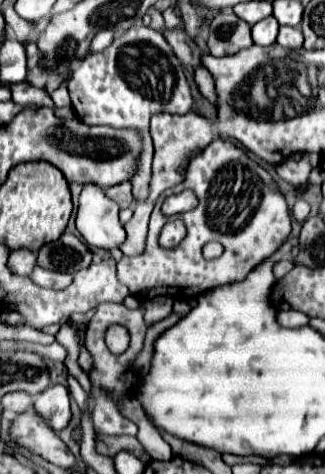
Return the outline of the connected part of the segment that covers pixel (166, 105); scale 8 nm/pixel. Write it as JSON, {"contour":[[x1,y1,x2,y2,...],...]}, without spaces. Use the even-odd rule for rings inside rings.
{"contour":[[131,27,115,41,99,51,89,53,77,63,73,77,67,83,73,109,85,125,107,125,115,129,137,129,143,139,143,149,135,161,135,173,131,175,133,197,147,197,147,179,151,173,151,137,149,119,157,113,185,115,193,107,191,89,183,73,181,61,175,57,173,49,165,37,151,27]]}

